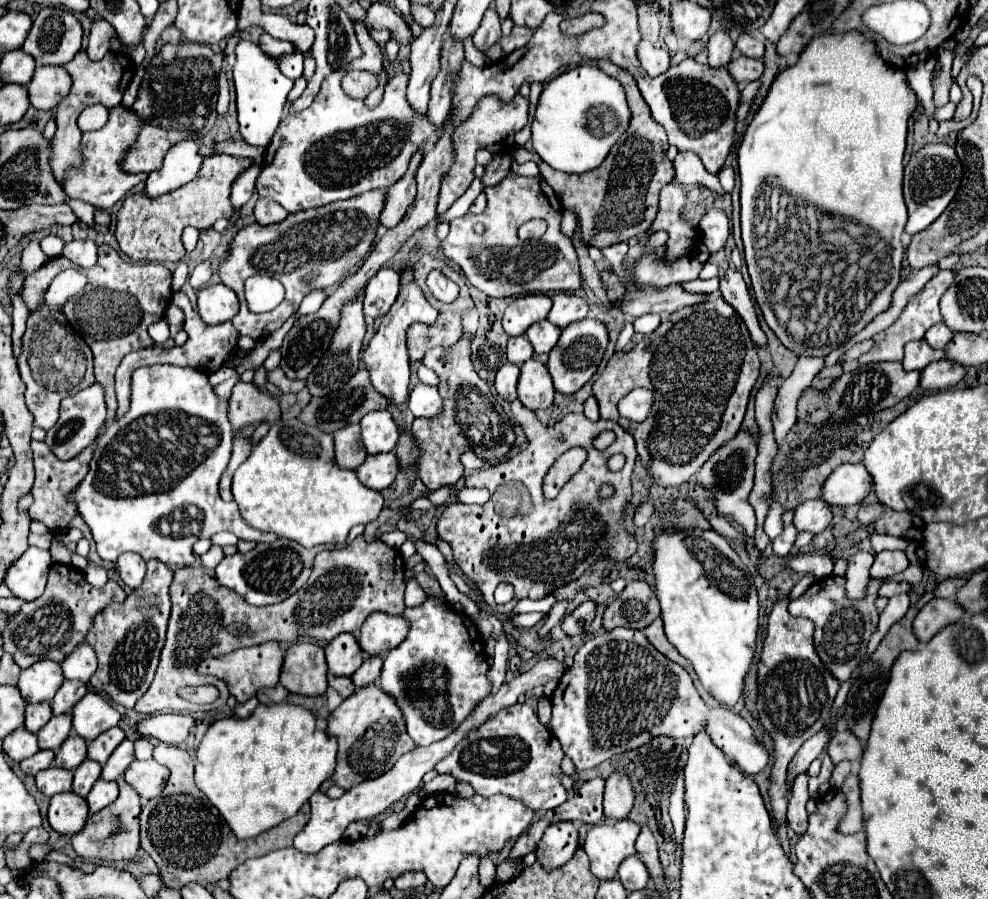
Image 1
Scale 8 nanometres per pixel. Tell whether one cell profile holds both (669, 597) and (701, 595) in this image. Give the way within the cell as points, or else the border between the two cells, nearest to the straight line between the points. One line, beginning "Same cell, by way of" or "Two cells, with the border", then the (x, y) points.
Same cell, by way of (684, 594)

